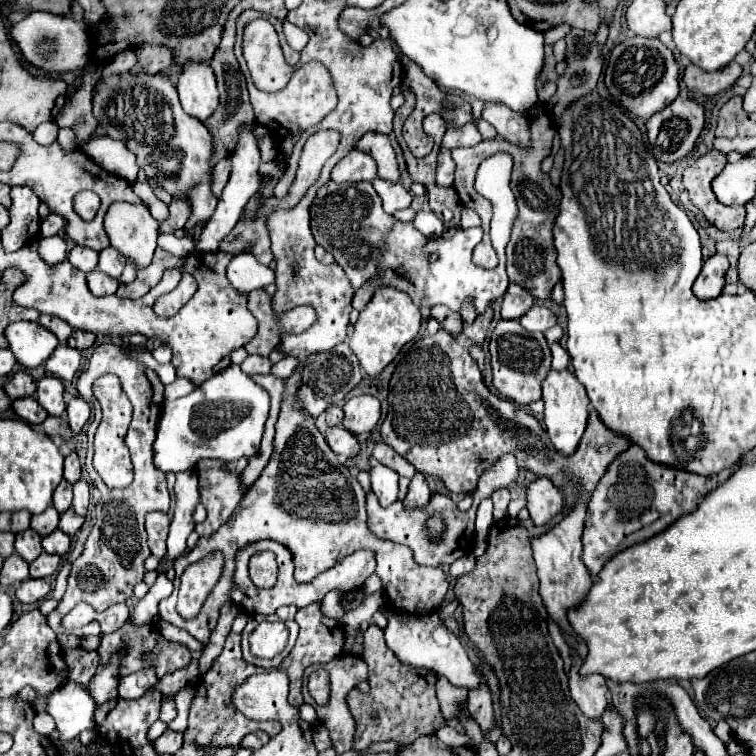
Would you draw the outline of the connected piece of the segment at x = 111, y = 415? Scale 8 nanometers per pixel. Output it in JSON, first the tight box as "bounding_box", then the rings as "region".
{"bounding_box":[93,374,133,488],"region":[[[105,374],[101,378],[97,378],[93,382],[93,394],[101,404],[103,410],[103,418],[101,424],[95,432],[95,458],[93,458],[93,466],[97,470],[97,474],[103,478],[103,482],[109,488],[125,488],[133,481],[133,465],[126,444],[121,442],[121,438],[125,438],[129,424],[132,419],[133,407],[129,398],[125,396],[121,382],[117,376],[113,374]]]}

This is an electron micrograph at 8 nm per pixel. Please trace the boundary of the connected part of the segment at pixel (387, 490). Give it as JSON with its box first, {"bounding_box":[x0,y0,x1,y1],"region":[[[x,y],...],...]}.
{"bounding_box":[369,464,399,508],"region":[[[375,464],[369,476],[371,476],[371,488],[383,508],[397,502],[397,478],[399,476],[391,468],[383,464]]]}

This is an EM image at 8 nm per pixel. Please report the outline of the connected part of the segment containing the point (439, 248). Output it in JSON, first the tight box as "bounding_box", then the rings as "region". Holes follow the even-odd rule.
{"bounding_box":[377,222,509,314],"region":[[[397,222],[393,226],[389,238],[387,238],[387,248],[389,252],[383,256],[381,268],[377,272],[377,278],[381,280],[383,286],[393,286],[403,292],[407,292],[414,304],[417,306],[435,306],[435,304],[445,304],[451,310],[459,310],[465,298],[475,298],[475,308],[481,314],[491,300],[499,298],[505,294],[509,280],[505,274],[505,244],[509,238],[491,238],[493,248],[499,256],[499,266],[495,270],[485,270],[473,262],[473,250],[481,242],[483,230],[481,228],[467,228],[467,230],[457,230],[453,238],[425,238],[411,222]],[[426,249],[429,252],[437,252],[439,258],[431,262],[429,256],[425,256]]]}

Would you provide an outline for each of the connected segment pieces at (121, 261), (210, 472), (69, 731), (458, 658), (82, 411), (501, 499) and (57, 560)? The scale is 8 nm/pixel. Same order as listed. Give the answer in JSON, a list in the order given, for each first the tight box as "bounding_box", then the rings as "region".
[{"bounding_box":[99,246,125,278],"region":[[[107,246],[99,252],[99,270],[113,276],[113,278],[121,278],[121,272],[125,268],[125,256],[117,250],[113,250],[113,246]]]},{"bounding_box":[195,462,245,537],"region":[[[199,462],[195,466],[199,476],[201,504],[207,508],[207,520],[195,524],[200,537],[209,537],[229,520],[245,490],[239,484],[239,476],[223,470],[221,462]]]},{"bounding_box":[45,680,97,748],"region":[[[65,680],[63,686],[47,694],[47,706],[45,712],[55,720],[59,730],[57,746],[65,748],[65,742],[71,742],[75,736],[79,736],[83,730],[95,728],[95,714],[97,704],[85,686]]]},{"bounding_box":[381,606,479,688],"region":[[[381,606],[381,612],[387,616],[387,630],[385,630],[385,640],[387,648],[403,662],[413,668],[429,668],[437,672],[439,676],[449,678],[449,682],[465,688],[477,688],[479,686],[479,676],[475,674],[473,662],[467,658],[467,652],[463,650],[459,638],[441,622],[437,612],[431,614],[397,614],[391,612],[387,606]]]},{"bounding_box":[67,398,91,432],"region":[[[71,398],[69,404],[67,404],[67,420],[69,420],[69,426],[73,432],[81,432],[83,424],[89,420],[91,416],[91,408],[85,400],[81,398]]]},{"bounding_box":[491,488,509,520],"region":[[[507,488],[495,490],[495,492],[491,494],[491,500],[493,500],[493,506],[495,506],[493,518],[495,518],[495,520],[503,518],[505,512],[507,512],[507,504],[509,504],[509,490],[507,490]]]},{"bounding_box":[29,552,61,578],"region":[[[43,552],[29,564],[29,572],[31,578],[49,578],[59,570],[59,566],[61,566],[61,556]]]}]

